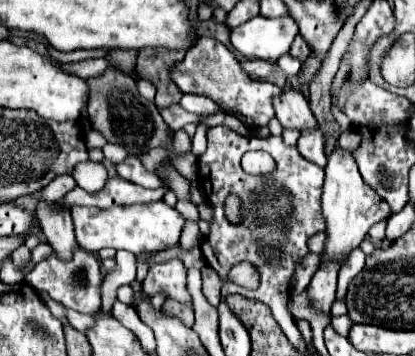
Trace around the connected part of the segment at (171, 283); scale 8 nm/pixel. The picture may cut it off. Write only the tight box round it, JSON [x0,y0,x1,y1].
[143,259,191,305]

